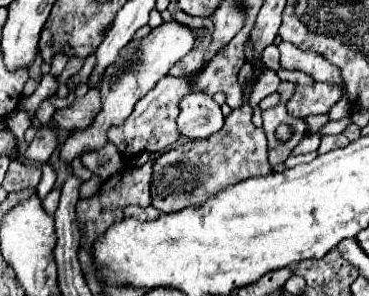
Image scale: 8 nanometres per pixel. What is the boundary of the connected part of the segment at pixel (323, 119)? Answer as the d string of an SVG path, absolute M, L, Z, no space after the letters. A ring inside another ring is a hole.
M313 115L313 117L305 119L305 121L307 121L307 127L309 127L311 133L319 133L321 127L325 127L329 123L329 117L327 115Z

